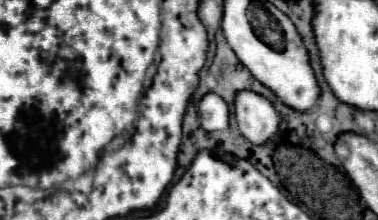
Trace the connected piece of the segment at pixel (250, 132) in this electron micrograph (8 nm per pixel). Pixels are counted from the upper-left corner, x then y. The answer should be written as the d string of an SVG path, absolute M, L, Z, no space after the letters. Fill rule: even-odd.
M255 91L235 93L235 121L239 131L255 145L263 145L277 135L279 113L269 99Z

